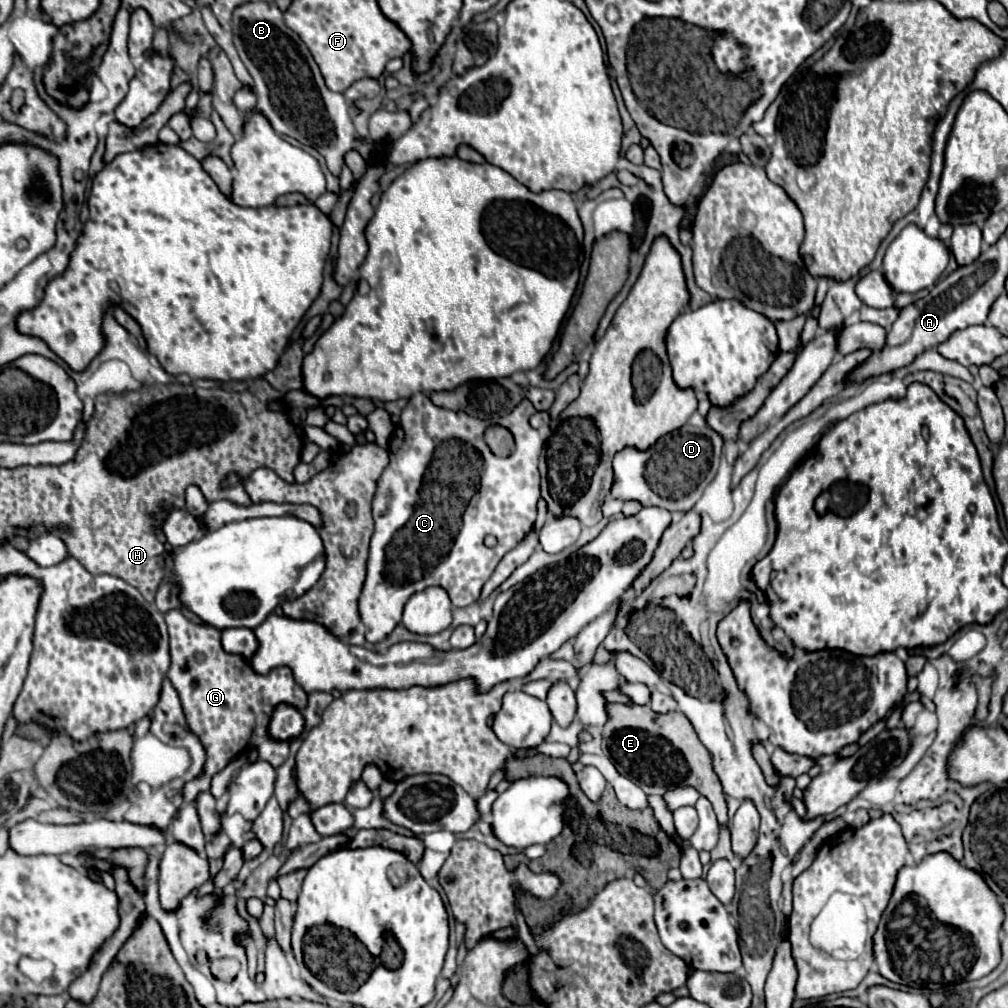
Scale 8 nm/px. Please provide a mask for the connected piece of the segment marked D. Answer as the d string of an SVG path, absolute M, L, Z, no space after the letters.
M683 425L681 429L663 435L657 439L655 445L651 445L645 451L637 451L635 447L625 447L613 457L613 485L611 485L611 497L613 499L623 499L623 501L639 501L643 507L663 507L667 511L689 511L699 497L703 495L705 487L715 479L719 463L721 463L721 449L723 449L723 437L713 431L711 427L691 427Z

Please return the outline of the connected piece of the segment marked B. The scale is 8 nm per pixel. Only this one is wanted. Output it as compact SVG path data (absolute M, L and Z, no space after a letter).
M253 1L237 7L233 11L233 43L243 65L253 77L259 97L257 107L279 135L287 135L303 145L315 147L325 157L327 167L335 177L341 175L343 155L349 149L357 149L365 159L371 159L373 149L359 141L351 123L347 99L343 93L327 89L313 55L301 37L285 25L283 13L277 5Z

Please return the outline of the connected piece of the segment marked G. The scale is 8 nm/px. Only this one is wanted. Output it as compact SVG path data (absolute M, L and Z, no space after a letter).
M179 609L165 613L165 623L171 653L167 677L181 699L187 729L199 737L207 755L203 773L183 785L183 799L191 801L199 791L209 791L211 777L247 749L257 749L261 761L279 769L289 755L289 741L269 737L267 727L271 723L271 715L281 703L299 711L307 707L307 693L293 681L291 671L287 671L287 667L279 667L269 675L257 675L245 657L223 651L219 629L211 625L195 625Z

